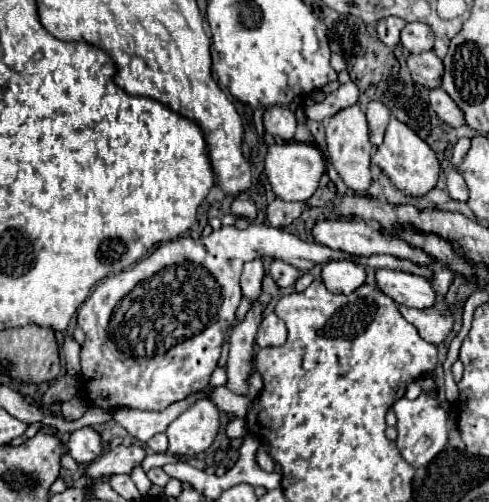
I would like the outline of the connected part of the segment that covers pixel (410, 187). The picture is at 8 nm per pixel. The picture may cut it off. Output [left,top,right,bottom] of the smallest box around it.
[371,118,439,196]

